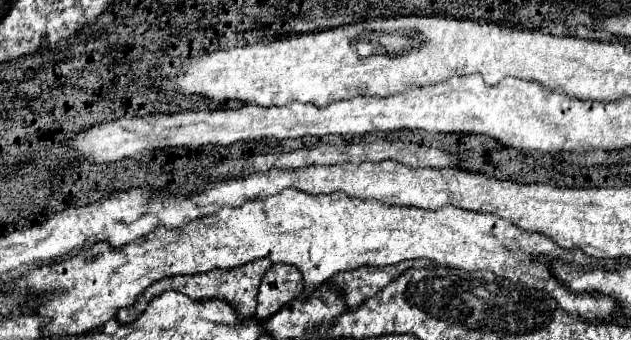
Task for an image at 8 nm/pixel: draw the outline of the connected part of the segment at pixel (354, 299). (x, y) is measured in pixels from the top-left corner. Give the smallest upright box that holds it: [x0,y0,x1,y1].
[330,259,432,307]

